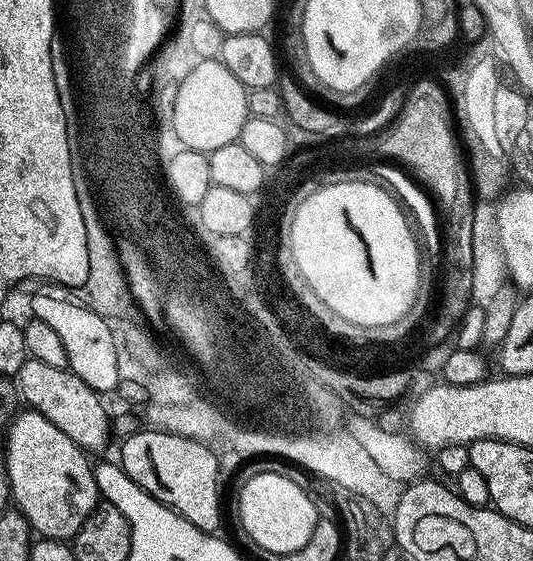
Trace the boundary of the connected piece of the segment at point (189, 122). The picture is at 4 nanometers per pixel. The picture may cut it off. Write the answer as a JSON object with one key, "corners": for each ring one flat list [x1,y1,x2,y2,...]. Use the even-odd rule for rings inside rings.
{"corners":[[216,58,204,59,182,82,174,98,174,128,187,150,212,152,241,137,241,129,251,117,243,84]]}

